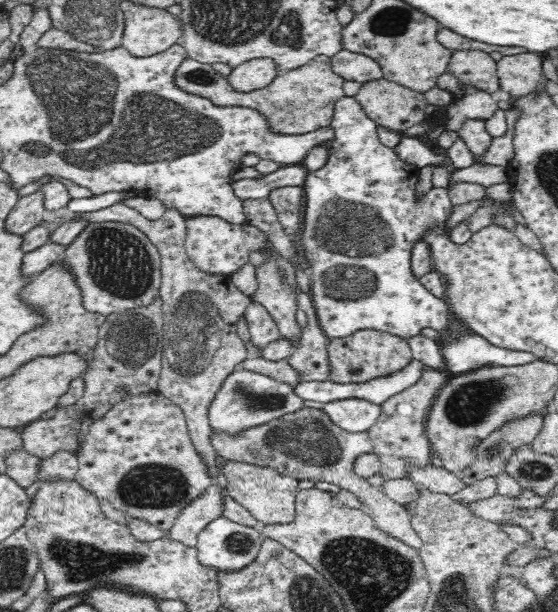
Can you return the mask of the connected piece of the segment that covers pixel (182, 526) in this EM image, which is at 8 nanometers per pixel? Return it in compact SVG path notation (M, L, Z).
M215 455L215 468L218 475L214 482L205 489L197 498L194 498L178 514L174 525L169 529L168 537L179 541L188 547L195 547L197 535L218 517L224 516L223 496L227 491L227 478L224 472L224 465L229 459Z

